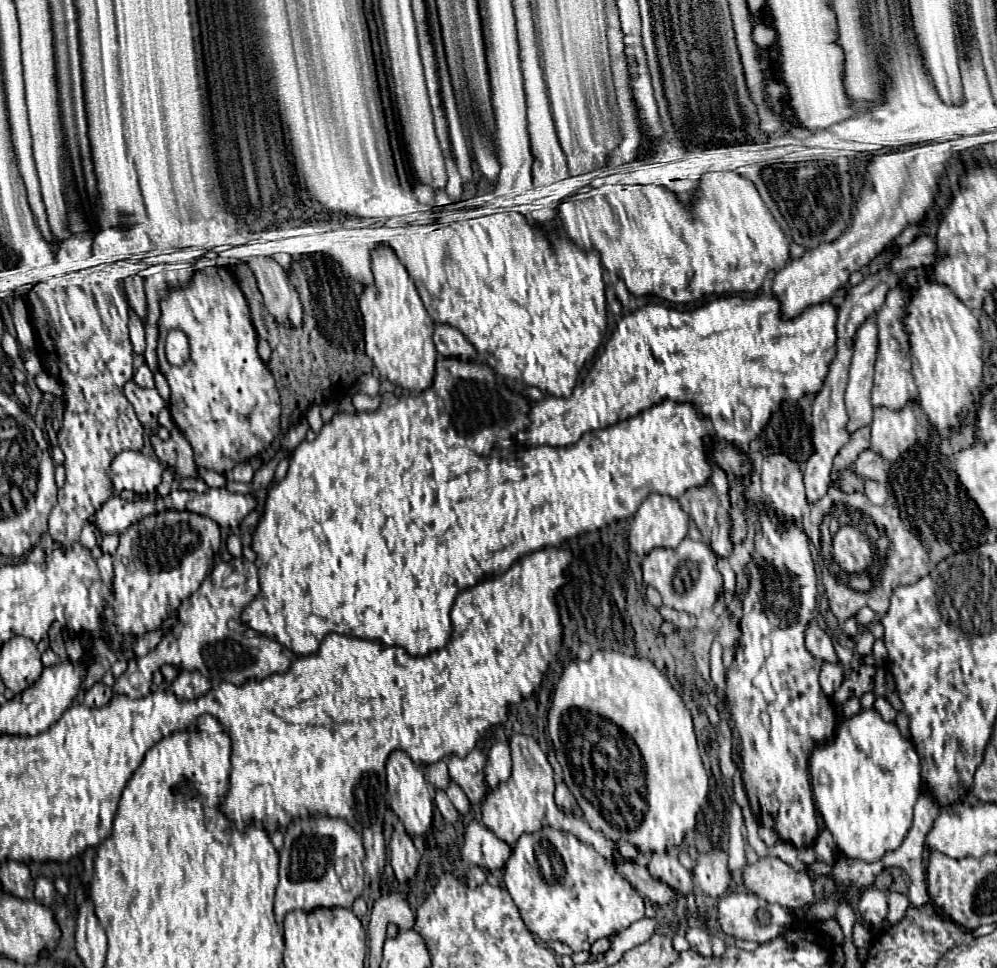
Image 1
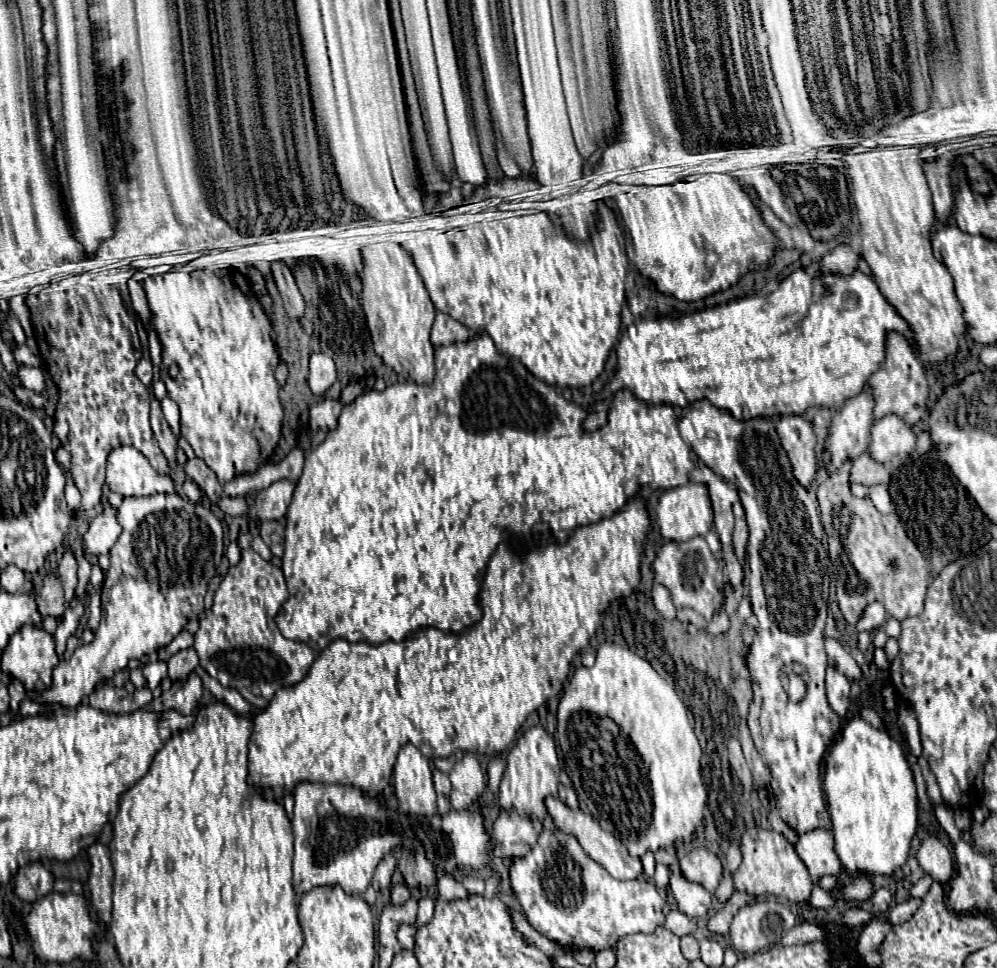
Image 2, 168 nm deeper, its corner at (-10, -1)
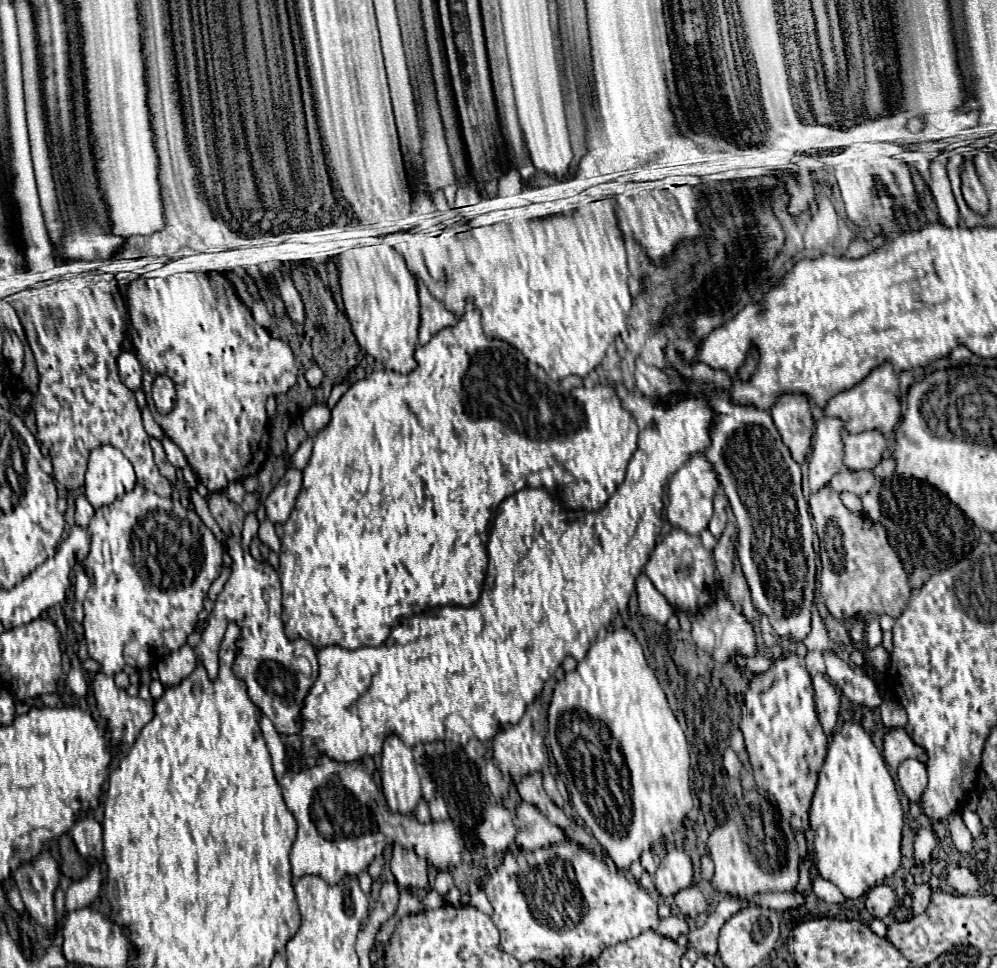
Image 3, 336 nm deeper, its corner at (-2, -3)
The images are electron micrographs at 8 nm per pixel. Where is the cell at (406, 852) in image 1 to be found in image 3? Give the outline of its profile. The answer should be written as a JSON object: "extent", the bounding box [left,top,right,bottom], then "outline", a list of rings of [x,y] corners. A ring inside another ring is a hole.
{"extent":[390,847,428,891],"outline":[[[394,847],[390,865],[392,865],[392,873],[402,889],[410,889],[410,891],[426,889],[426,885],[428,885],[426,863],[414,851]]]}

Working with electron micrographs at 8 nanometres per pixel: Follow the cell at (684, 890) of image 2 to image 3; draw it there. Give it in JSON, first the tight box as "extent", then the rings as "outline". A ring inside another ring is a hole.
{"extent":[674,885,708,919],"outline":[[[692,885],[688,889],[682,889],[680,893],[676,893],[674,901],[676,901],[680,913],[686,915],[686,917],[692,917],[692,919],[696,919],[700,913],[704,913],[708,909],[706,899],[704,899],[702,891],[696,885]]]}

